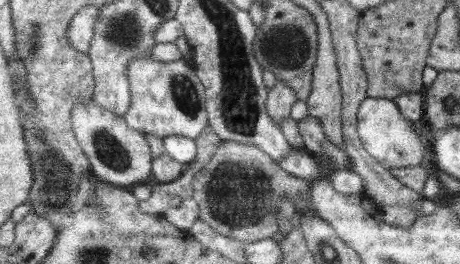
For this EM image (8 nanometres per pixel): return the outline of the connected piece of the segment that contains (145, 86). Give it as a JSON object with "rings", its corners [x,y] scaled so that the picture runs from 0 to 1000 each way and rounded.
{"rings":[[[315,205],[315,212],[293,212],[278,246],[276,265],[276,292],[283,307],[283,386],[285,398],[280,413],[274,420],[274,432],[267,447],[274,458],[278,477],[287,481],[291,492],[307,500],[311,511],[335,511],[343,523],[361,523],[363,515],[387,511],[387,515],[402,515],[404,523],[417,527],[420,534],[426,530],[439,496],[452,473],[452,443],[450,443],[450,417],[446,413],[448,371],[446,371],[446,337],[441,318],[435,311],[435,299],[424,284],[420,269],[417,246],[411,246],[398,223],[374,231],[374,235],[352,235],[348,227],[339,227],[337,220],[328,216],[326,205]]]}

